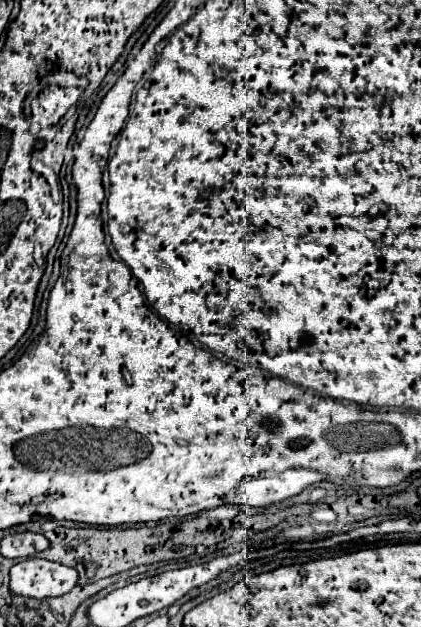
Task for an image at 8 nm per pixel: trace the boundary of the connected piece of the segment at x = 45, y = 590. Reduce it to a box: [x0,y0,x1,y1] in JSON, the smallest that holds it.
[11,559,79,597]

